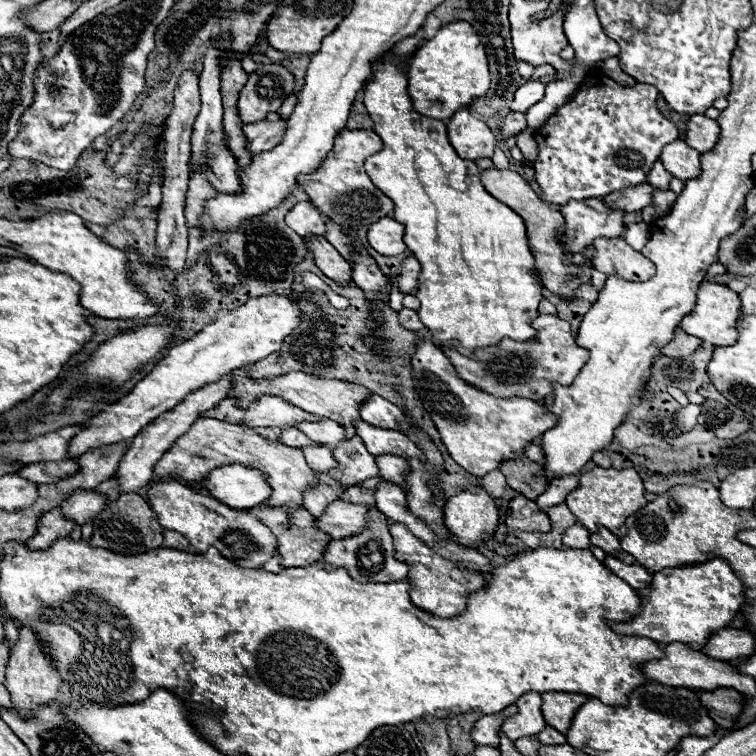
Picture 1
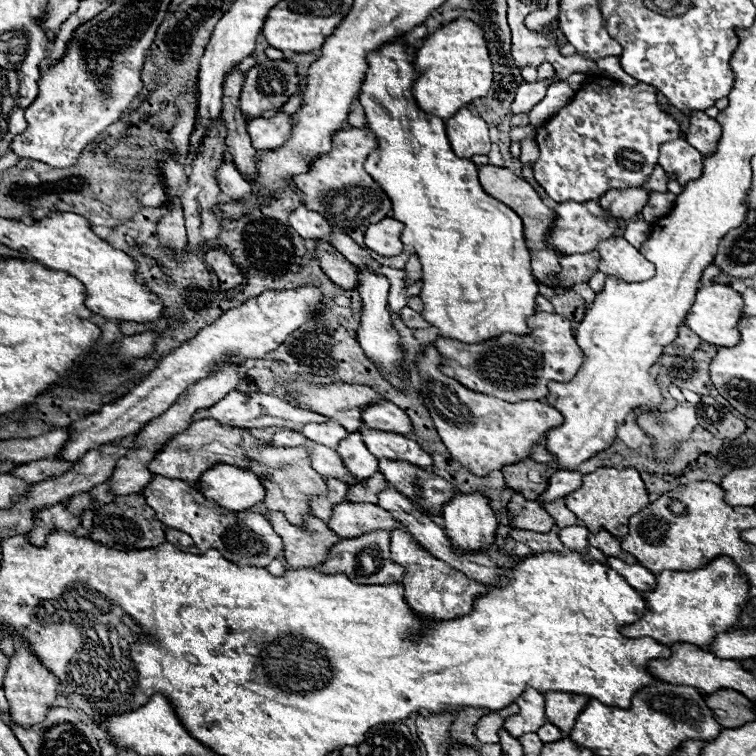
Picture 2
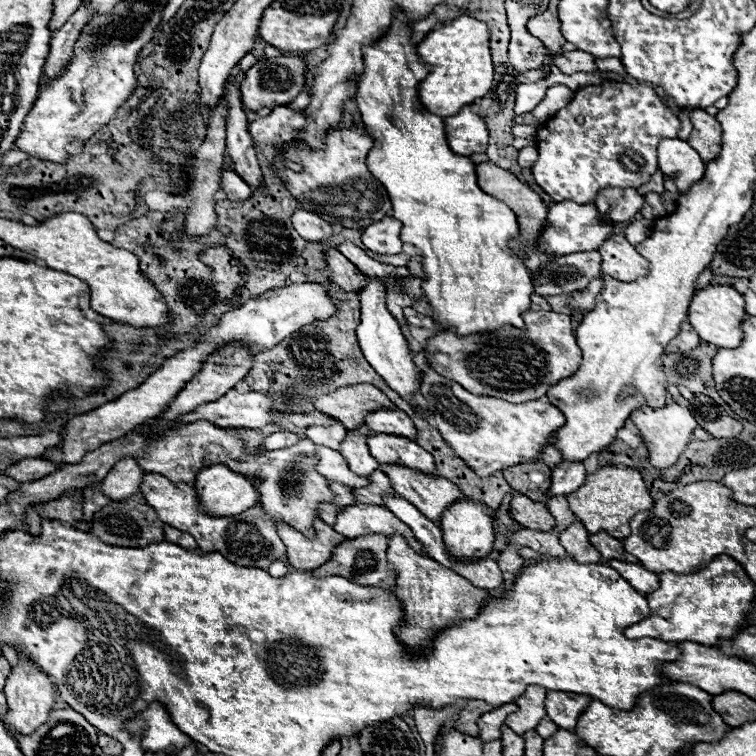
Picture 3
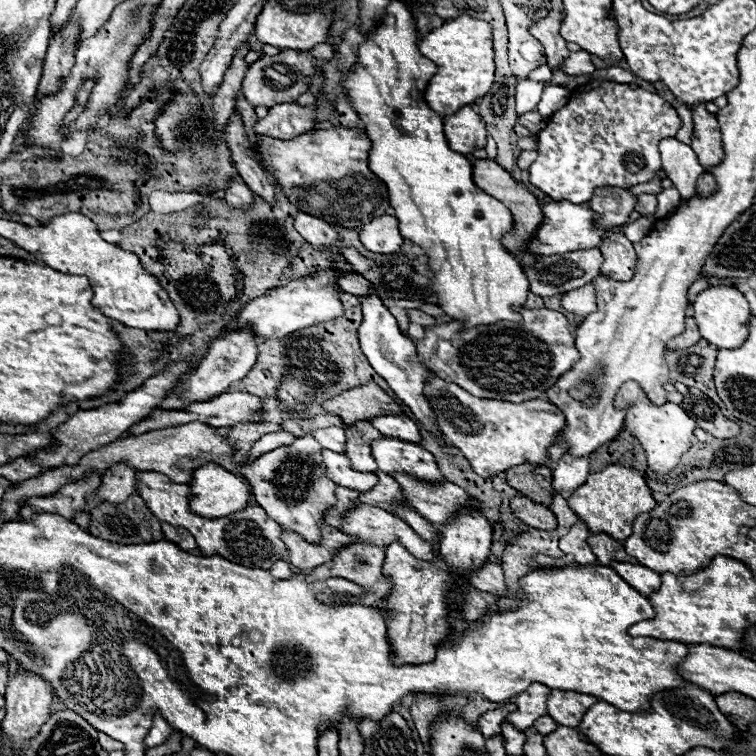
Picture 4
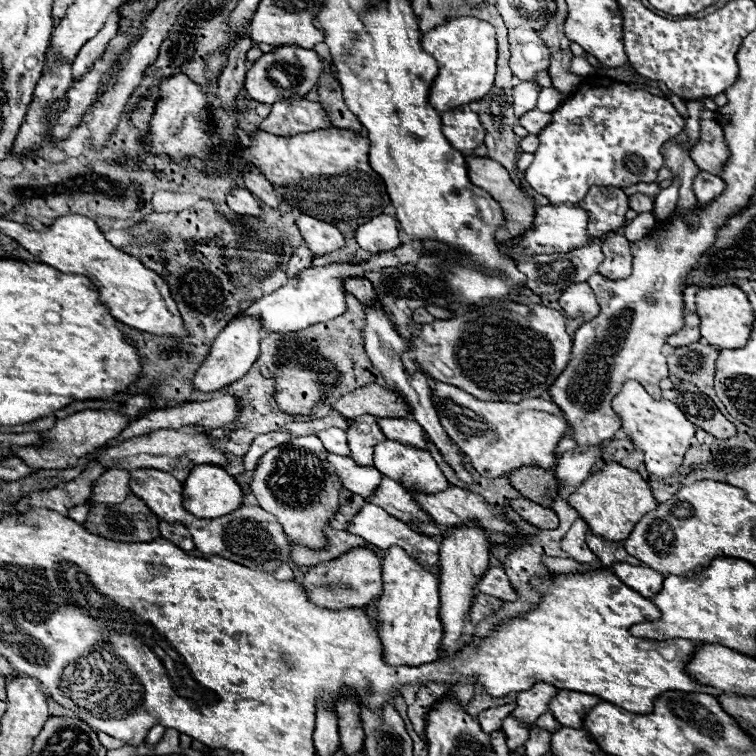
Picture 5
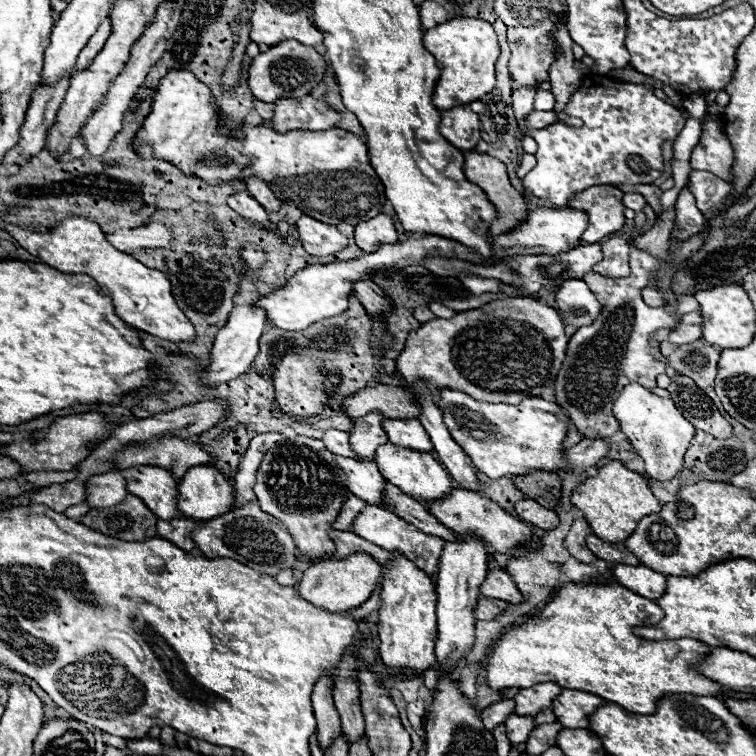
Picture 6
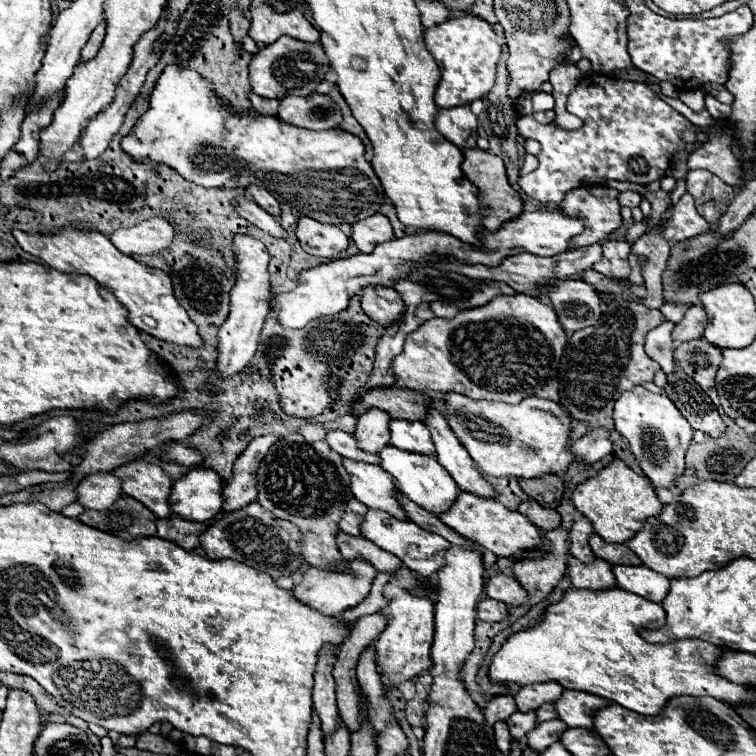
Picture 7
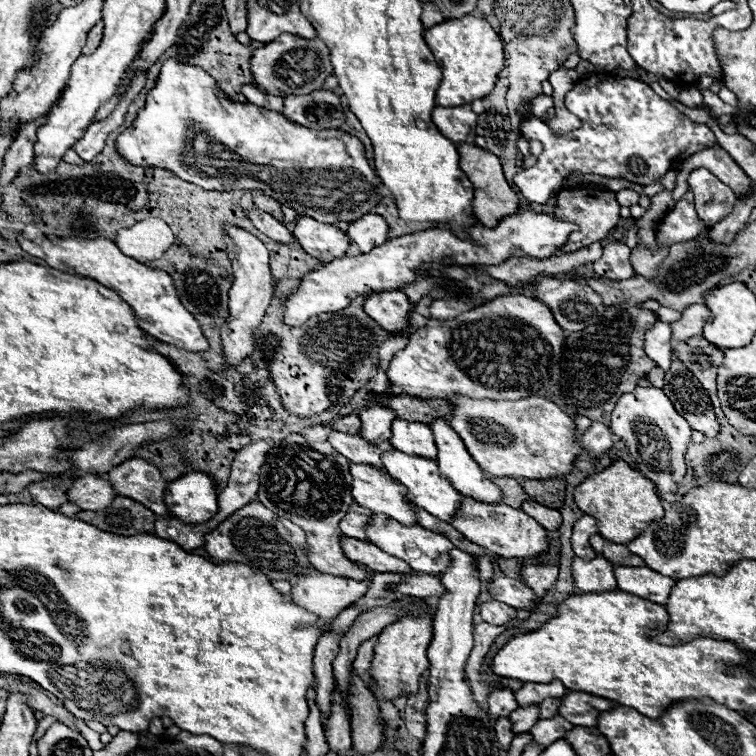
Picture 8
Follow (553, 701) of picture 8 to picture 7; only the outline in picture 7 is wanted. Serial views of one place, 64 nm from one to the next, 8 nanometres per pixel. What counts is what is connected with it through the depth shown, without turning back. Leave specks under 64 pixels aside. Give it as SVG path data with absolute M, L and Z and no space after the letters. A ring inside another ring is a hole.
M542 704L538 710L536 710L536 720L538 722L546 722L546 720L554 720L556 718L556 710L554 710L554 704Z

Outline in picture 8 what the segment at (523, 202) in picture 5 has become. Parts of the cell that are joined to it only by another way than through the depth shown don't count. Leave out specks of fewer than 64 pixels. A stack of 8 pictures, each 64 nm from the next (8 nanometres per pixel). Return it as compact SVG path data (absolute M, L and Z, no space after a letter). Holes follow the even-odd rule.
M458 144L458 152L460 152L460 168L466 172L466 176L474 184L474 214L476 214L476 218L488 228L498 226L498 222L502 218L506 218L518 210L518 194L508 186L498 156L486 152L484 148L472 146L472 144Z

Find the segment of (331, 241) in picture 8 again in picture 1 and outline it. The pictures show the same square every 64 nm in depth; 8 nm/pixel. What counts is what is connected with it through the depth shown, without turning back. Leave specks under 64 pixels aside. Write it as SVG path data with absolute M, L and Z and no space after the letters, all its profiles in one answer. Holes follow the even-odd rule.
M310 200L298 202L288 214L286 214L286 224L298 232L302 238L306 236L324 236L326 226L324 218L318 212L318 208L310 206Z

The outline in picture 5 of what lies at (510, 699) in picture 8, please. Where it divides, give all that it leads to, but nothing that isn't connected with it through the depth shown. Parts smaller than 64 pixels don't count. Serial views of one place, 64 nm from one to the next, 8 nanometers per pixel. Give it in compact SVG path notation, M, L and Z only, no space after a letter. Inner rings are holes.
M512 702L512 704L500 706L500 708L488 708L488 710L484 710L482 714L478 714L478 722L480 722L482 730L484 730L486 734L492 734L494 730L500 730L502 720L504 720L506 716L510 716L510 712L512 712L514 708L516 708L516 704Z

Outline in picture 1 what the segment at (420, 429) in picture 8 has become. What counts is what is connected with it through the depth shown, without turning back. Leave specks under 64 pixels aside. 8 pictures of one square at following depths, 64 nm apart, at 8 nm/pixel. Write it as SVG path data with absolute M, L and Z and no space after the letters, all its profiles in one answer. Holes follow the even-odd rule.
M372 394L362 402L360 418L366 420L368 424L372 424L372 426L378 426L378 428L400 430L400 426L402 428L408 426L408 420L406 420L404 412L398 406L394 406L392 402L378 396L378 394Z

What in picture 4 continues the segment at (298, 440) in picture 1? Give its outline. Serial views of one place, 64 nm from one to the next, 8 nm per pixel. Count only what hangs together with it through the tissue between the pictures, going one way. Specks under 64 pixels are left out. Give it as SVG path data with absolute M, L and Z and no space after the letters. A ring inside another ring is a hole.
M286 430L272 432L272 434L264 434L264 436L254 444L252 452L248 454L248 462L252 462L254 458L258 458L258 456L262 456L262 454L266 454L266 452L270 452L270 450L282 446L282 444L292 444L294 440L296 440L296 438L294 438L290 432L286 432Z

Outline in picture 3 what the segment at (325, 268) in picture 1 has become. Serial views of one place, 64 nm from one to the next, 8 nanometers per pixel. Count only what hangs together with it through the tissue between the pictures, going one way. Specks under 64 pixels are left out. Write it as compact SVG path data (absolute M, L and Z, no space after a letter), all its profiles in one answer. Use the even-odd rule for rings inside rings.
M336 248L326 250L326 266L330 270L328 278L342 290L358 292L358 288L364 288L366 276L362 276L362 272L358 272L358 268L354 268L354 264L350 264Z

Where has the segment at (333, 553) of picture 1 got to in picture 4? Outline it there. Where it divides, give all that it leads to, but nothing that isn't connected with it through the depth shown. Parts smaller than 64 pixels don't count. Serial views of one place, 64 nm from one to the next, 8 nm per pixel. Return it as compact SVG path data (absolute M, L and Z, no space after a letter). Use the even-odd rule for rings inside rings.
M356 542L356 544L348 544L346 548L340 548L338 554L330 562L310 570L306 578L308 580L326 580L326 578L336 578L336 576L338 578L346 578L346 580L366 588L366 596L360 598L360 604L372 606L374 602L386 598L390 594L390 588L392 588L392 580L382 574L382 564L384 564L384 548L382 546L366 544L366 542Z

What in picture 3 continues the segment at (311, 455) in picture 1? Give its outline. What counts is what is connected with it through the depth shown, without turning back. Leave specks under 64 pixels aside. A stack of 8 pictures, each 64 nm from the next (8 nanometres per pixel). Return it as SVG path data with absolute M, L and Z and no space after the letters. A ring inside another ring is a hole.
M318 446L318 464L316 464L316 468L328 480L340 482L344 486L350 486L350 488L368 486L368 478L354 476L354 472L350 472L346 460L342 458L342 454L338 450L332 450L332 448L326 448L326 446Z

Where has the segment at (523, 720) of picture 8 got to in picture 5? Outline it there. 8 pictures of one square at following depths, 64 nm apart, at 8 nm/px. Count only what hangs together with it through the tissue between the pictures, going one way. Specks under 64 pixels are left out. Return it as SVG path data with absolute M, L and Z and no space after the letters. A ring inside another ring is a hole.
M508 716L506 720L502 720L502 730L506 734L506 742L510 752L516 752L526 740L528 740L528 726L522 726L518 720L514 720L512 716Z

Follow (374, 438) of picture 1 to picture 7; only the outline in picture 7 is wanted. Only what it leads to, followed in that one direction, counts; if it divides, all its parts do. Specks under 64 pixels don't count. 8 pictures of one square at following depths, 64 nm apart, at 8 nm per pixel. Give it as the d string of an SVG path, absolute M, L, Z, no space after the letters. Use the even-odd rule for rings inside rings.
M384 446L378 452L378 456L380 456L382 470L388 472L394 478L396 488L402 494L406 494L412 502L422 506L424 510L428 510L432 514L440 514L440 512L446 512L446 508L450 508L450 504L454 502L454 496L458 494L458 486L454 484L450 474L438 464L436 458L406 452L406 450L398 450L394 446Z

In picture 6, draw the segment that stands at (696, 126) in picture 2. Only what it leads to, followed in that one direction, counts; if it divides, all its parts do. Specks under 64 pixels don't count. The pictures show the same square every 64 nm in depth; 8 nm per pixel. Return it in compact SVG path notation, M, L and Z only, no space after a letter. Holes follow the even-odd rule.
M706 114L702 124L702 136L698 146L692 152L690 166L694 170L706 170L716 174L718 178L730 182L730 168L734 164L734 152L726 132L716 122L716 116Z

